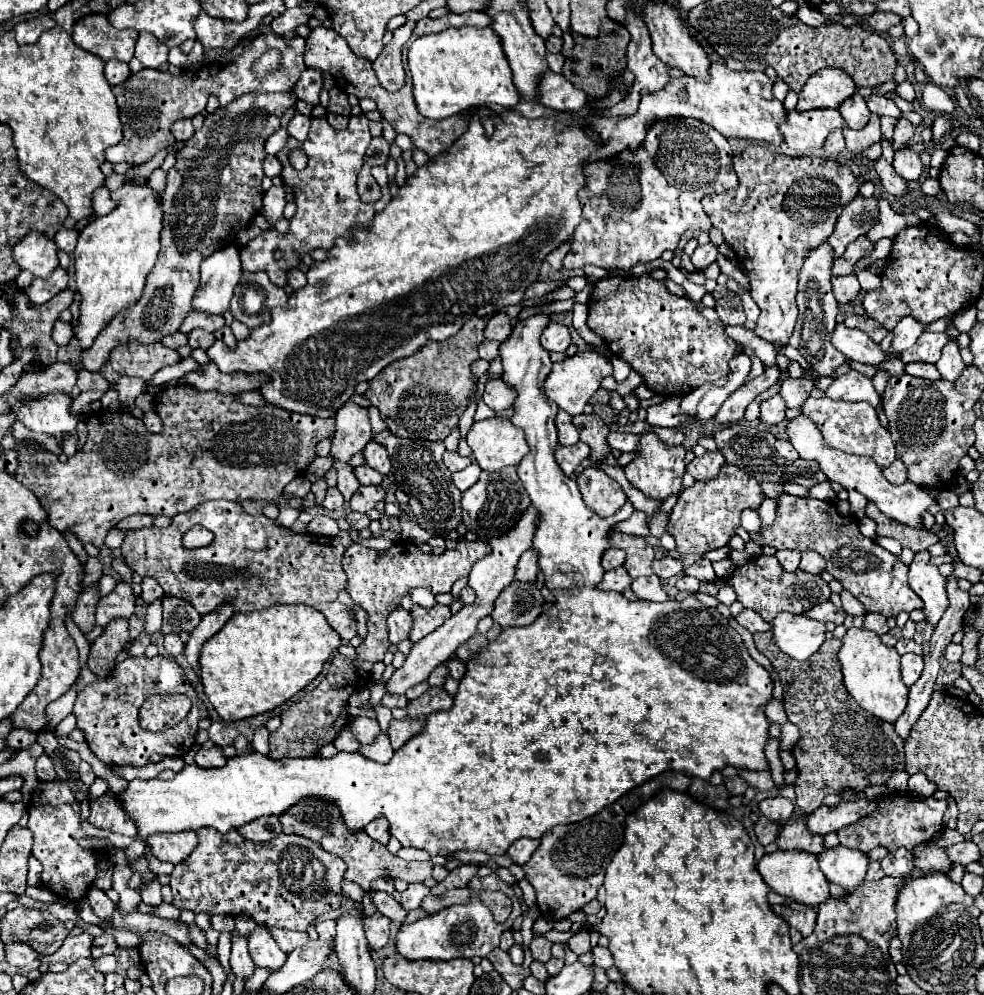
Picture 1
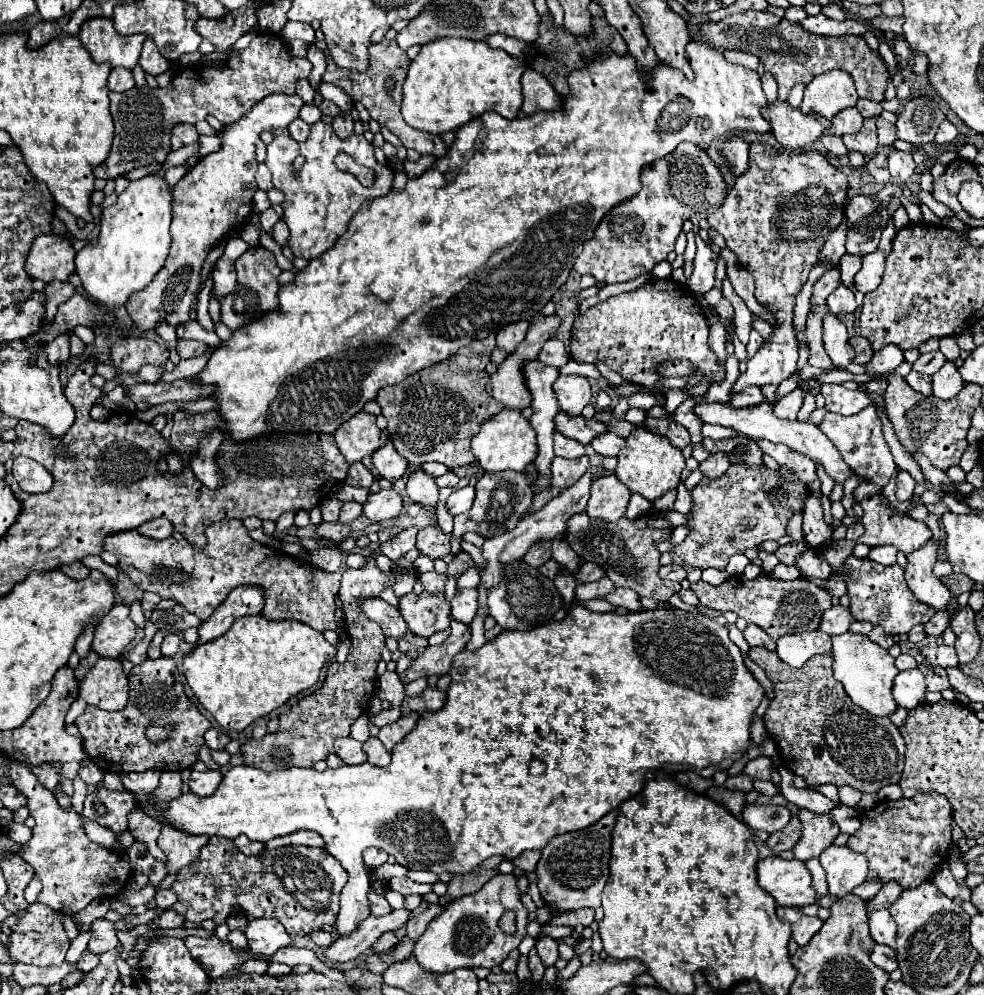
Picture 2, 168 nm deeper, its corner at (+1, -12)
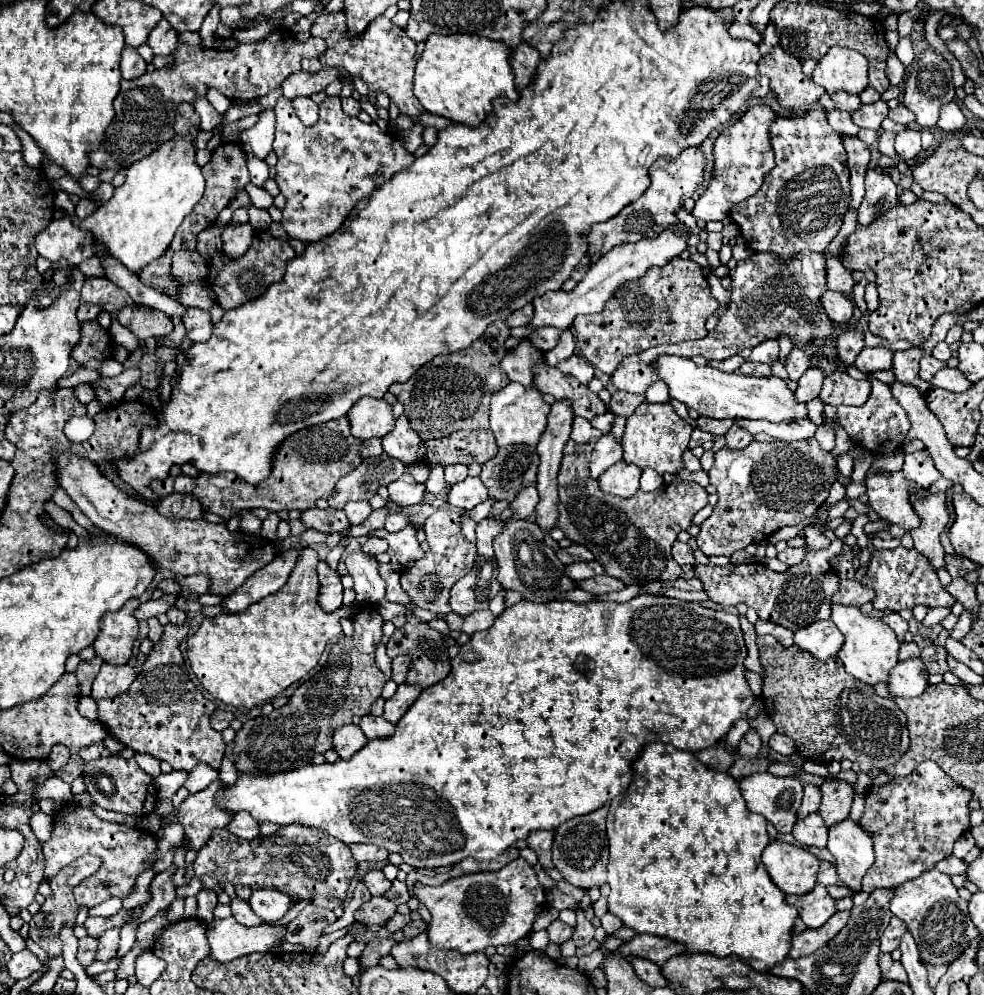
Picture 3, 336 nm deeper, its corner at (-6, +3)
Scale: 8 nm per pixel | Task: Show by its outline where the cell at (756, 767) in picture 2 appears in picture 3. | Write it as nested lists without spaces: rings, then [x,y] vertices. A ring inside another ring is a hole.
[[[774,733],[768,743],[770,743],[772,751],[776,751],[776,753],[780,753],[780,755],[792,755],[792,753],[794,753],[794,741],[792,741],[788,735]]]

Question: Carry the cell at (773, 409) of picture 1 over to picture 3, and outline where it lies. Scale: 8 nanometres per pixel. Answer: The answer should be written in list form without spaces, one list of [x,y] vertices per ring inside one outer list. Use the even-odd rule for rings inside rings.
[[[810,367],[810,371],[806,371],[804,377],[800,377],[800,381],[798,381],[798,389],[794,393],[796,401],[808,403],[808,401],[816,399],[820,395],[820,391],[822,391],[824,377],[826,377],[826,373],[822,369]]]

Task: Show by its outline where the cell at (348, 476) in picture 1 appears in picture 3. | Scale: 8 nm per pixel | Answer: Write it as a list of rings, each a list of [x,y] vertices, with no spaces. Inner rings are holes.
[[[350,501],[344,507],[344,513],[346,513],[350,525],[360,525],[366,521],[366,517],[372,513],[372,509],[370,509],[368,501]]]

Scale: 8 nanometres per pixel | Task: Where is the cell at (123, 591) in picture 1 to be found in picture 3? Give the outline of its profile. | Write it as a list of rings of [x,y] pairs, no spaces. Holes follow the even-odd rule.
[[[128,601],[124,609],[104,615],[100,637],[94,641],[96,655],[104,663],[126,665],[130,661],[138,637],[138,621],[134,619],[134,609],[138,605],[140,601]]]

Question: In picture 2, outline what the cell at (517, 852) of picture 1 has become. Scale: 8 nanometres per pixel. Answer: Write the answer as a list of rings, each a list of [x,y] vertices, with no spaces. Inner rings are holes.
[[[527,850],[527,852],[519,854],[517,858],[513,858],[511,862],[513,862],[517,868],[525,870],[525,872],[533,872],[535,866],[537,866],[537,862],[539,862],[539,858],[541,858],[541,854],[539,854],[537,850]]]

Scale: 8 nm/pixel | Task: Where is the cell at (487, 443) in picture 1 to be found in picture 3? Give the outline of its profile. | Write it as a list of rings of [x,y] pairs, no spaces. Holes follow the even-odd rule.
[[[508,383],[506,389],[496,393],[490,401],[490,429],[494,431],[498,447],[504,445],[536,445],[540,435],[546,429],[546,417],[548,417],[550,405],[544,401],[542,393],[538,393],[534,387],[524,387],[520,383]]]

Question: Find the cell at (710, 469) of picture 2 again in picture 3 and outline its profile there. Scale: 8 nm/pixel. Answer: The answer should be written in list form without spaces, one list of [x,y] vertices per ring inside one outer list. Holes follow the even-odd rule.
[[[732,425],[730,431],[726,433],[726,445],[732,449],[744,449],[752,441],[754,441],[754,437],[744,427],[738,427],[738,425]]]

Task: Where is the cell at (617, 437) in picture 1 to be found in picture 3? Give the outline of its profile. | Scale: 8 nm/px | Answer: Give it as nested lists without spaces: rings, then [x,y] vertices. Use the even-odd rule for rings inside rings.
[[[608,411],[608,413],[602,413],[602,415],[596,415],[590,423],[594,429],[598,429],[600,433],[608,433],[610,427],[612,427],[612,421],[614,421],[614,415]]]

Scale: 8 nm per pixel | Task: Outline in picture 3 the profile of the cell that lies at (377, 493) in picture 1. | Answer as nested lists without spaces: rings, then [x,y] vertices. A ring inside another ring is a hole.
[[[404,473],[398,481],[388,485],[388,495],[390,495],[390,501],[394,501],[402,507],[410,507],[410,505],[416,505],[424,499],[426,485],[416,483],[412,475]]]

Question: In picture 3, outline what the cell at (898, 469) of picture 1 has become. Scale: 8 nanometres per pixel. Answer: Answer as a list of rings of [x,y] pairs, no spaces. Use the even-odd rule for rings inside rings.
[[[928,451],[908,453],[906,459],[904,459],[902,473],[908,481],[914,481],[924,489],[930,487],[940,477],[940,471],[936,469],[932,457],[928,457]]]

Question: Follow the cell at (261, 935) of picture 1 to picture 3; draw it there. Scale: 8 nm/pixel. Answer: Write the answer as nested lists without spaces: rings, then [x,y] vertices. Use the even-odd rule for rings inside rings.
[[[256,889],[248,899],[252,911],[268,923],[274,923],[290,909],[290,897],[278,889]]]

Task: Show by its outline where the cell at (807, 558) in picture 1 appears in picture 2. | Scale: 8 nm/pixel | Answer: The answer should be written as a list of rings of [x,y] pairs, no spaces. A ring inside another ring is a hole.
[[[809,550],[805,552],[799,560],[797,560],[797,568],[803,572],[805,578],[813,580],[813,578],[823,578],[827,580],[831,576],[831,566],[827,564],[827,560],[823,558],[823,554],[819,550]]]

